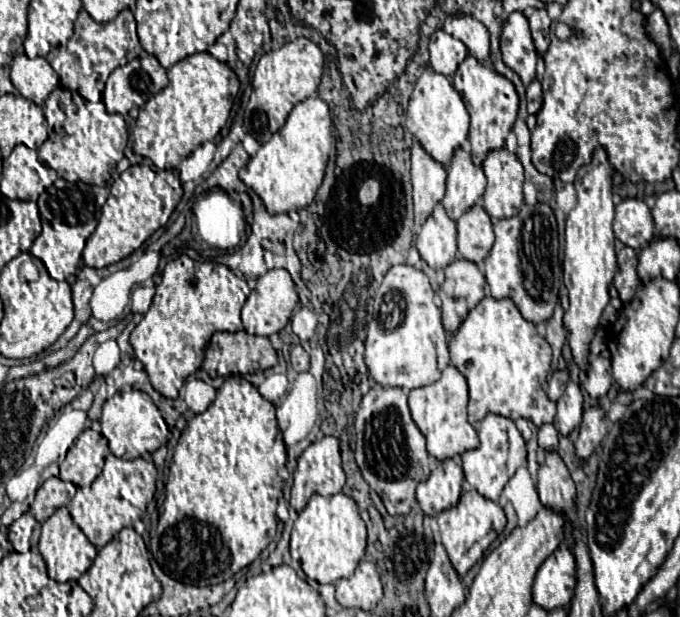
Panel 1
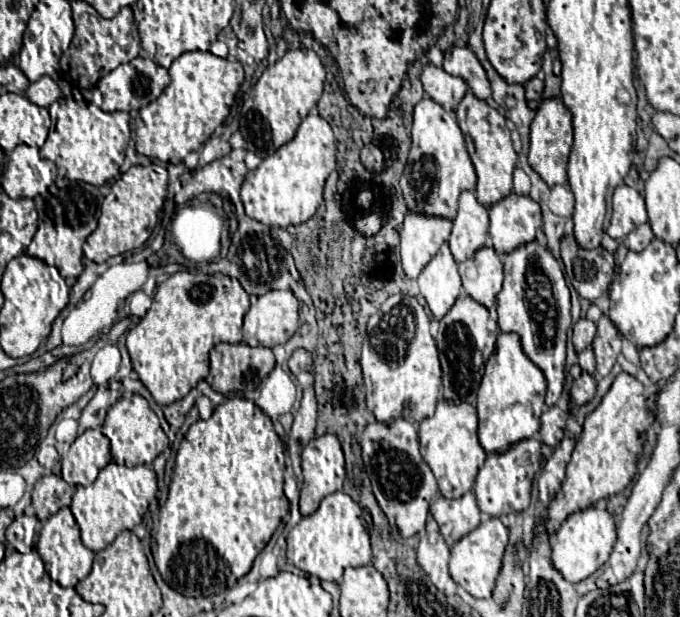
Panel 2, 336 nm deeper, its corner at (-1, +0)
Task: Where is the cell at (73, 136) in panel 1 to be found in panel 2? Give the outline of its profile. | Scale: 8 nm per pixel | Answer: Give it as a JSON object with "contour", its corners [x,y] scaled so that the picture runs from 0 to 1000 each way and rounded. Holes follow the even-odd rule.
{"contour":[[[90,159],[72,173],[72,185],[81,211],[74,209],[68,235],[59,240],[47,238],[47,251],[44,251],[47,267],[59,277],[56,316],[71,313],[71,305],[82,288],[82,271],[85,271],[88,287],[100,287],[106,293],[124,293],[141,303],[153,300],[156,293],[174,284],[174,271],[182,261],[182,245],[191,229],[191,185],[188,182],[153,182],[125,162]]]}

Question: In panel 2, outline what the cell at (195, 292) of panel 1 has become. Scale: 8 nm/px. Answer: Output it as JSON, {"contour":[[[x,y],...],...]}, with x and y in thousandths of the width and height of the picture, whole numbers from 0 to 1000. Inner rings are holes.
{"contour":[[[256,442],[229,468],[226,491],[206,524],[185,543],[185,562],[206,618],[232,656],[268,647],[306,608],[306,569],[318,556],[353,556],[365,475],[347,452],[303,442]]]}

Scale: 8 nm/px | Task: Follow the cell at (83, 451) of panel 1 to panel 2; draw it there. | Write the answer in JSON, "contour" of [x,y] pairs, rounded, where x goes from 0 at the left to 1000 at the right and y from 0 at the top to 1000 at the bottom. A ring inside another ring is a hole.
{"contour":[[[126,695],[90,746],[90,773],[101,786],[135,786],[162,744],[159,708],[144,695]]]}

